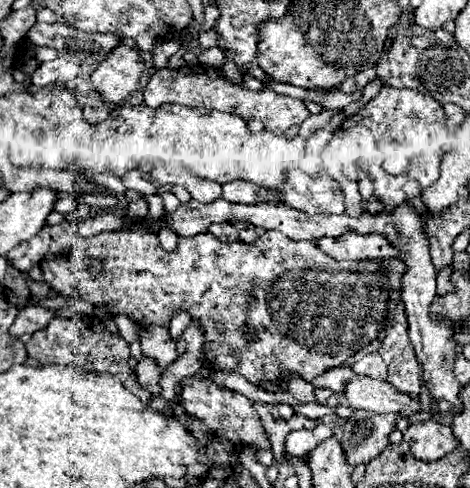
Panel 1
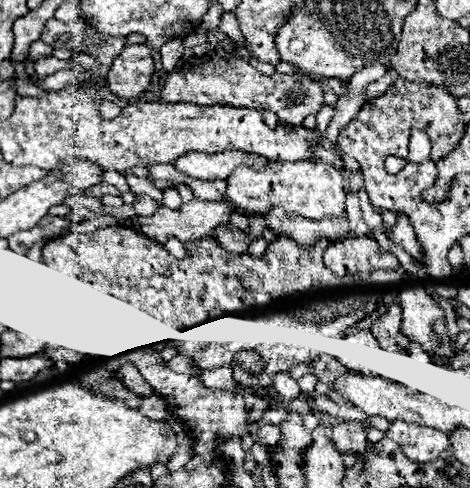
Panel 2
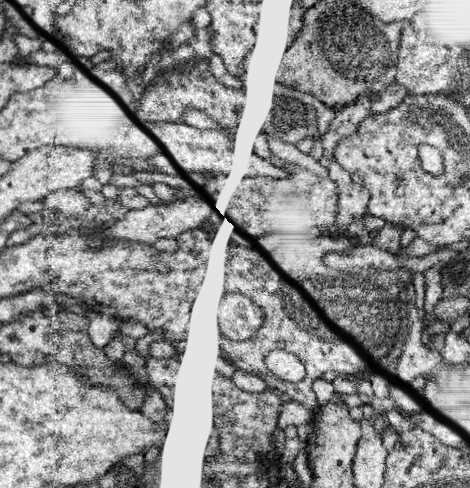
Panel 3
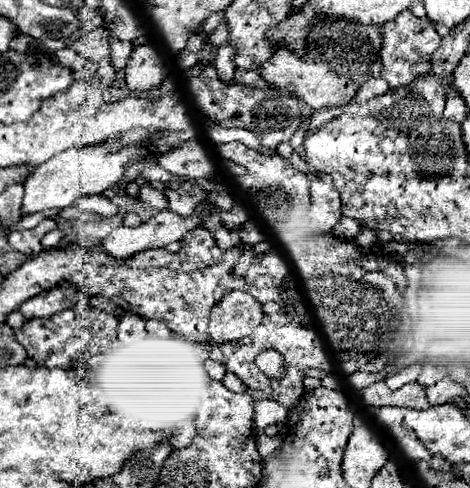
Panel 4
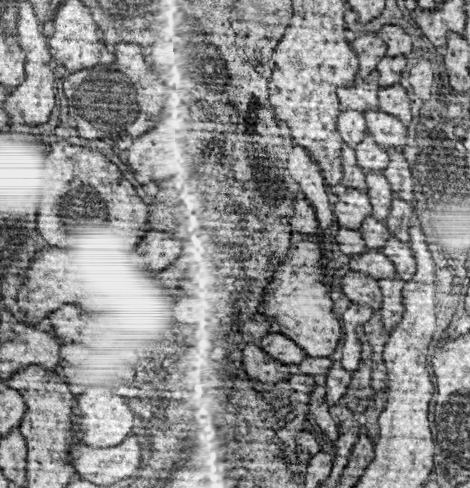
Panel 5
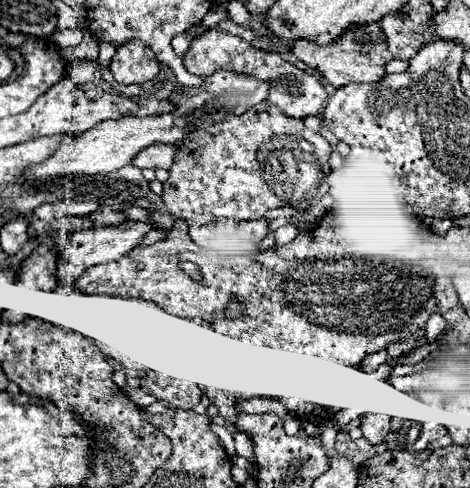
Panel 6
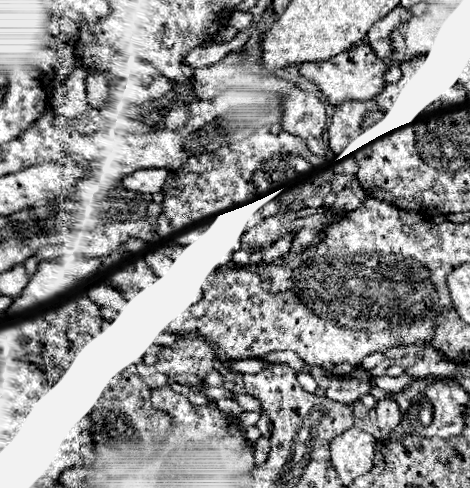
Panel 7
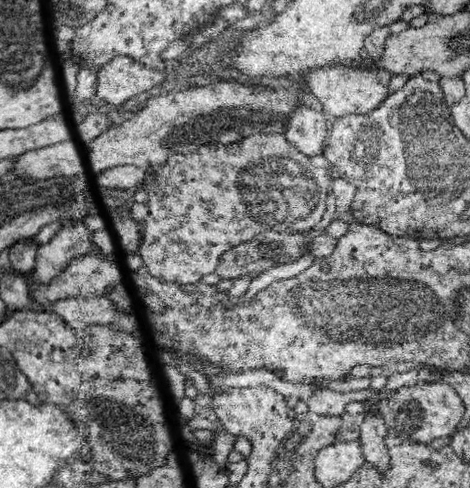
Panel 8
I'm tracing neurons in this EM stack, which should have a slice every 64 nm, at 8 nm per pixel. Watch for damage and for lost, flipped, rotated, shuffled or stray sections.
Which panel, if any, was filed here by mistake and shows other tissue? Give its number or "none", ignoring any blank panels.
5

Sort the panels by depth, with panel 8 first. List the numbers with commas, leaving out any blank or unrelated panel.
8, 7, 6, 4, 3, 2, 1

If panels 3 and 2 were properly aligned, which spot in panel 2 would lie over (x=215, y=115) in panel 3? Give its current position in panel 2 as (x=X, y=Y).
(x=242, y=98)

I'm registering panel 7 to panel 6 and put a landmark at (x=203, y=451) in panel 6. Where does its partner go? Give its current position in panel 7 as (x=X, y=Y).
(x=213, y=418)

